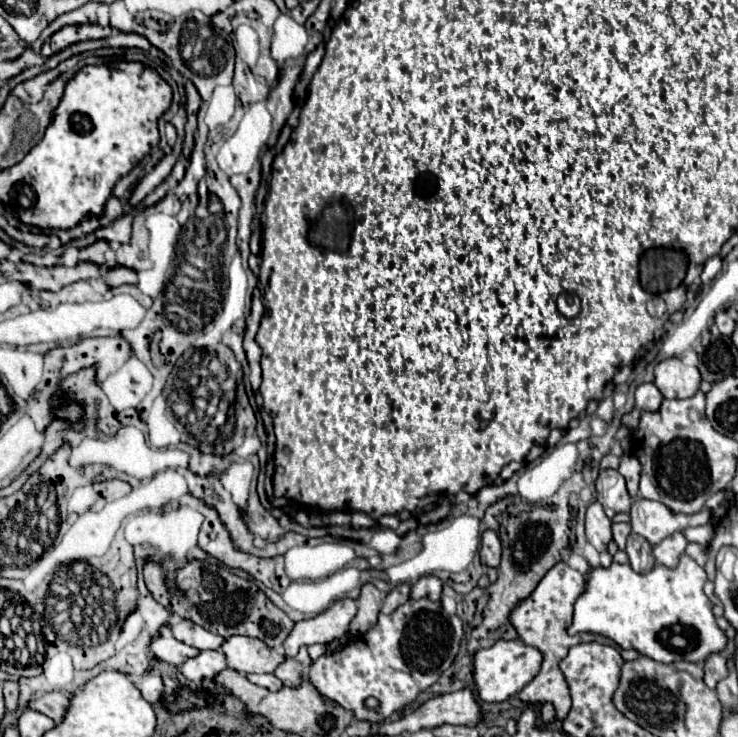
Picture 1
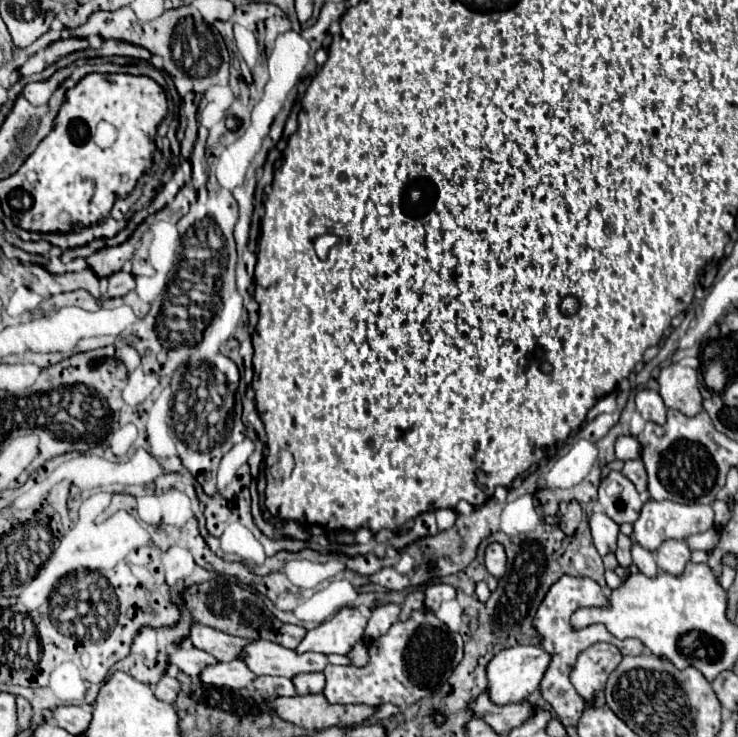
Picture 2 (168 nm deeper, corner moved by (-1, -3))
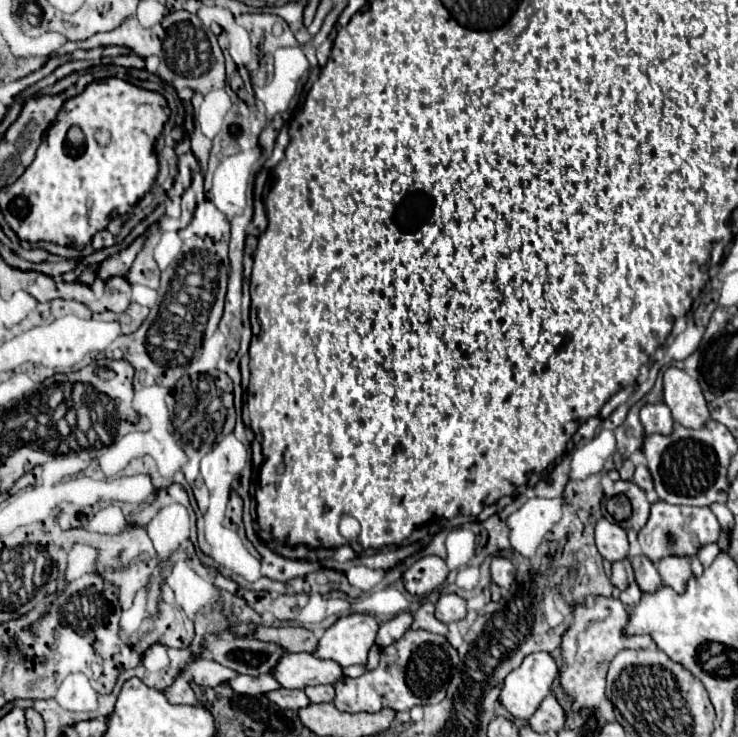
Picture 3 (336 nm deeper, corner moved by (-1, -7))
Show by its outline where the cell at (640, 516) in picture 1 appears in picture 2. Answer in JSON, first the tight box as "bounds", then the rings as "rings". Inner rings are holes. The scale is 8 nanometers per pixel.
{"bounds":[634,501,714,551],"rings":[[[648,501],[634,523],[634,539],[648,551],[656,551],[666,539],[686,539],[714,527],[714,511],[710,505],[684,505],[674,501]]]}

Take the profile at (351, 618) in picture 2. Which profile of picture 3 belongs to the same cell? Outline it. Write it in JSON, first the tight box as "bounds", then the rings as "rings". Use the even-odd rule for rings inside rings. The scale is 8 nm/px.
{"bounds":[312,615,378,667],"rings":[[[346,615],[340,617],[332,627],[328,627],[322,635],[322,639],[318,641],[316,651],[312,653],[318,659],[332,659],[342,667],[350,667],[350,665],[364,665],[366,657],[368,657],[368,649],[374,645],[376,639],[376,631],[378,631],[378,621],[372,615]]]}

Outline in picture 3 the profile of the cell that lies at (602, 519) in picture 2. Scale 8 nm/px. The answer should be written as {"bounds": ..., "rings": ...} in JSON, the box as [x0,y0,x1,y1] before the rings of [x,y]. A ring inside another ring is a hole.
{"bounds":[596,519,628,563],"rings":[[[600,519],[596,523],[596,547],[598,547],[600,555],[604,559],[608,559],[610,563],[628,557],[626,531],[616,523]]]}

